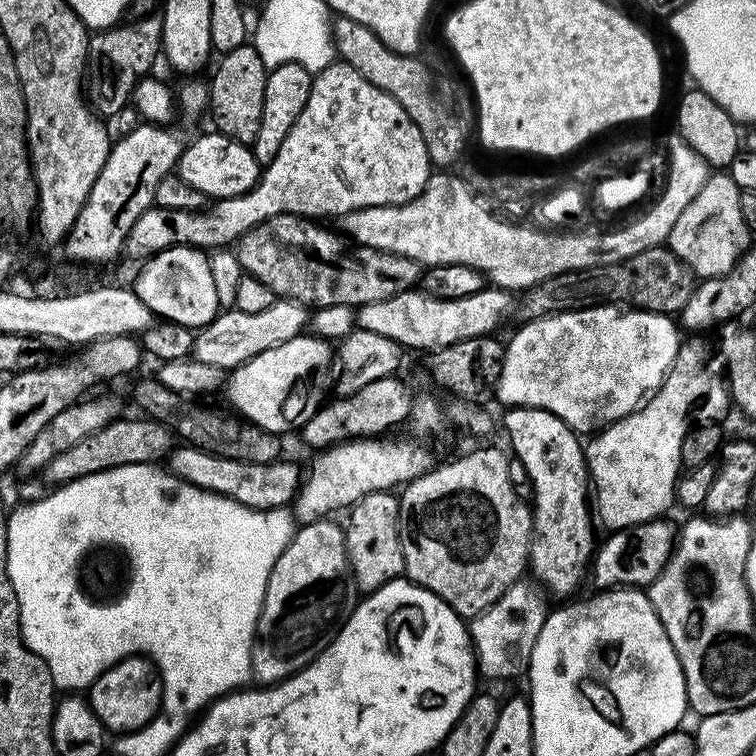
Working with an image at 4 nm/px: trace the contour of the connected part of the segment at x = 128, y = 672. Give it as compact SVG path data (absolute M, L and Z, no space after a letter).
M128 656L124 660L119 660L98 679L87 685L86 692L88 692L86 699L92 707L92 713L104 723L109 733L120 732L116 734L136 734L147 729L153 718L160 715L160 709L164 703L164 681L160 678L160 669L146 656Z

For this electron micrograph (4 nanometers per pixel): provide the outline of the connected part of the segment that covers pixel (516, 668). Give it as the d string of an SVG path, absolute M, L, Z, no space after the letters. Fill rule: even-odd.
M524 583L511 584L494 606L471 621L472 647L476 649L478 672L483 679L485 676L488 680L512 680L527 673L534 642L538 642L538 634L542 634L550 608L544 605L545 593L535 583Z

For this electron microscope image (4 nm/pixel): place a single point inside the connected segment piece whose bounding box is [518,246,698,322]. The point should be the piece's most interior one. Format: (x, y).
(657, 281)

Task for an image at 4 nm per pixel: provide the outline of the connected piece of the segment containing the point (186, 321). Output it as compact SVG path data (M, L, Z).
M191 246L167 248L143 261L136 276L134 291L139 300L157 317L201 330L221 311L217 291L211 274L211 262L201 249Z

